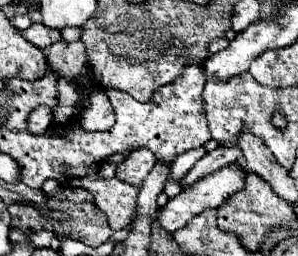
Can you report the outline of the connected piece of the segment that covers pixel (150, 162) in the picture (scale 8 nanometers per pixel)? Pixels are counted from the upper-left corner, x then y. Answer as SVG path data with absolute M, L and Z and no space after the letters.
M136 149L130 153L130 157L126 161L122 161L118 165L116 177L120 177L122 181L140 187L142 179L146 179L146 175L152 171L156 163L156 157L150 149Z

